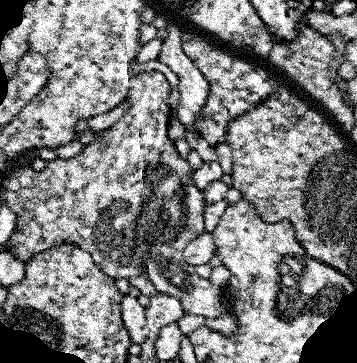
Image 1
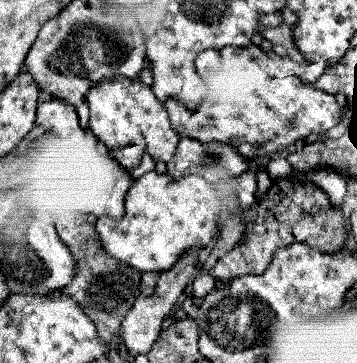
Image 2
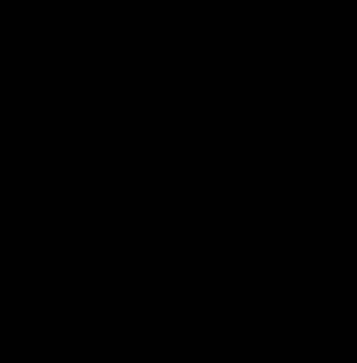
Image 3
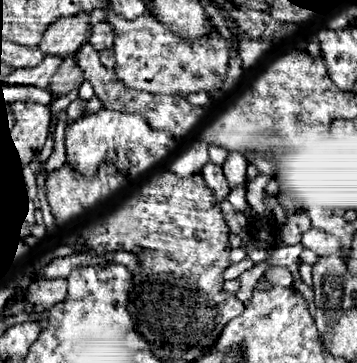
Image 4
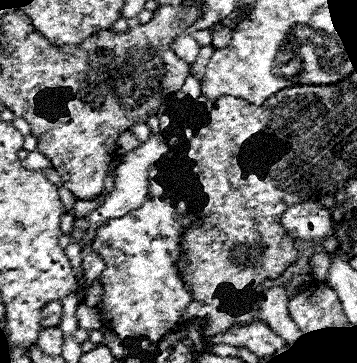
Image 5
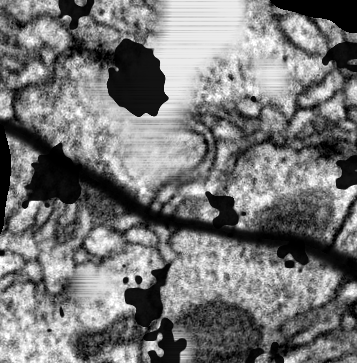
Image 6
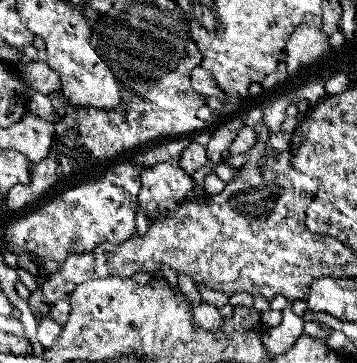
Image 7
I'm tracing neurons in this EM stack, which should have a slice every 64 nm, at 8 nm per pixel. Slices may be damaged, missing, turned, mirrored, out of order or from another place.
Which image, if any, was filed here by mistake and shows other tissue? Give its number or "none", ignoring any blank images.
2

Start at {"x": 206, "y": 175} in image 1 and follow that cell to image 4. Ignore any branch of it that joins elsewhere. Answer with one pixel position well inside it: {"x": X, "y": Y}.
{"x": 215, "y": 180}

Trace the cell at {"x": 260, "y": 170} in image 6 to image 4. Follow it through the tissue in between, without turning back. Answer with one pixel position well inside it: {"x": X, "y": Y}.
{"x": 145, "y": 157}

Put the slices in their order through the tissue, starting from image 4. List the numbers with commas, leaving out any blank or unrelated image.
4, 7, 5, 1, 6

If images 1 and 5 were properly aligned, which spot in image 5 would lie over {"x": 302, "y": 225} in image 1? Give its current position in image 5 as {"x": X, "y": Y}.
{"x": 277, "y": 105}

